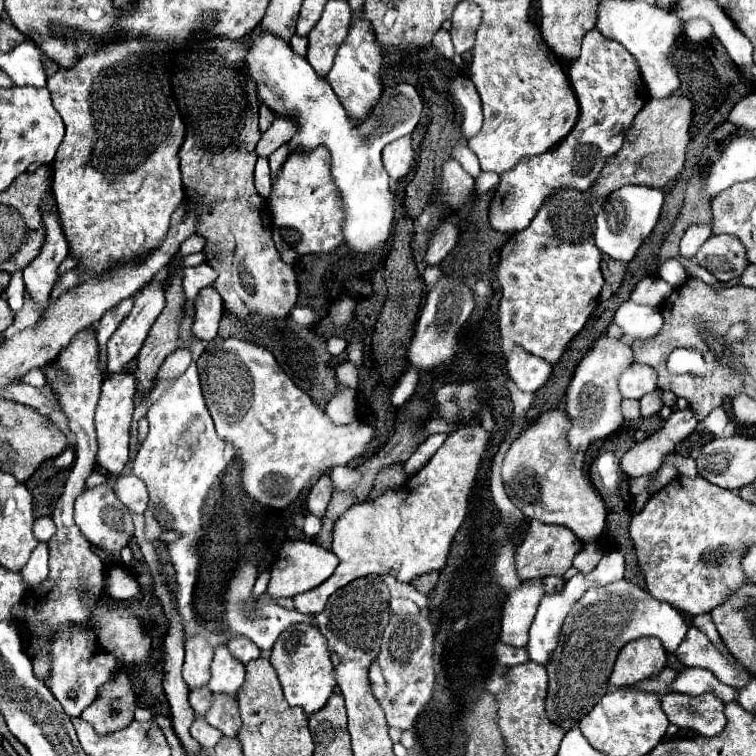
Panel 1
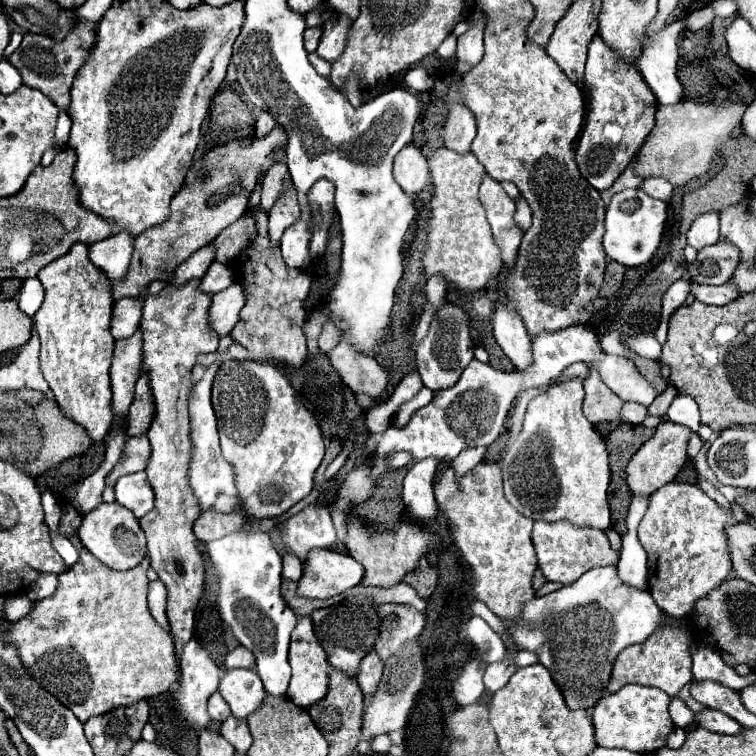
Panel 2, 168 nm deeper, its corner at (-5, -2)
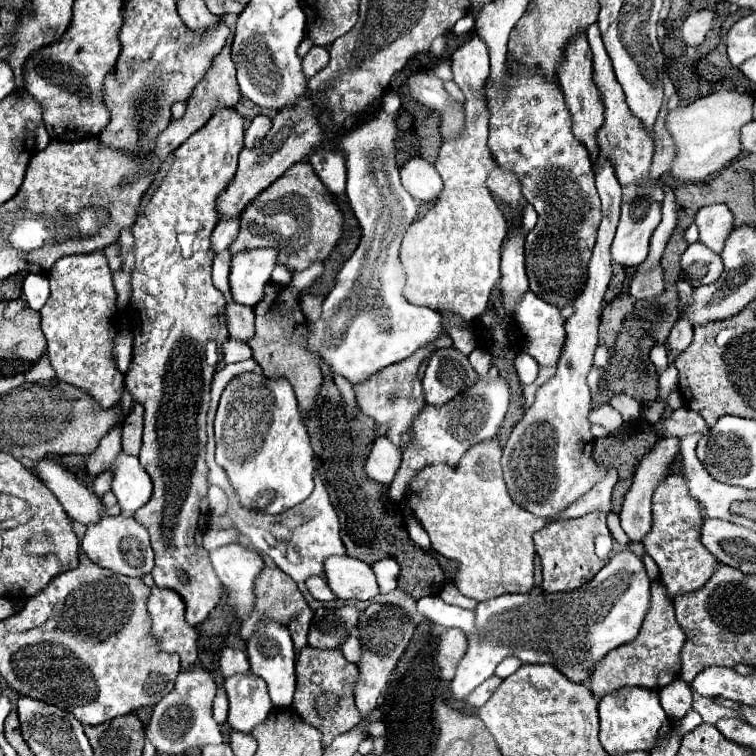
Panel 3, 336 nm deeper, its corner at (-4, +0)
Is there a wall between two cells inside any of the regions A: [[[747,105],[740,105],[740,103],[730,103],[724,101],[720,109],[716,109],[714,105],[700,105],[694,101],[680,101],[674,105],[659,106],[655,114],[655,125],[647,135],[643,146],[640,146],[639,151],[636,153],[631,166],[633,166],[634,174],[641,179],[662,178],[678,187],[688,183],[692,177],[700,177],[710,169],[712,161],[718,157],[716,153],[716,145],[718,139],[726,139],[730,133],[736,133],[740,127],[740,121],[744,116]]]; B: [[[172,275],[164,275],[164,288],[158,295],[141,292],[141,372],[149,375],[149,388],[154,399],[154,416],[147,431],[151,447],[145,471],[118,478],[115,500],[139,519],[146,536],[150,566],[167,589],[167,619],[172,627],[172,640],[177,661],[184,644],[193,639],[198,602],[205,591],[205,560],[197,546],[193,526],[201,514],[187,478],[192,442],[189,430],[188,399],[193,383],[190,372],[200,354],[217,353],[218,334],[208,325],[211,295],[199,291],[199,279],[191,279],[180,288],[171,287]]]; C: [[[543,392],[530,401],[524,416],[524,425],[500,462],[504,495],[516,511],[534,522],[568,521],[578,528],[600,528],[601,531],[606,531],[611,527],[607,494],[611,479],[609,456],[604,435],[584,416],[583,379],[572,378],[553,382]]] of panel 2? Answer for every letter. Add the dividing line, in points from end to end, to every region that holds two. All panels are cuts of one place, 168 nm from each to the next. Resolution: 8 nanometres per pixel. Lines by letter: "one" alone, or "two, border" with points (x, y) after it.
A: one
B: two, border (145, 469), (147, 480), (153, 491), (154, 503), (152, 508), (139, 519)
C: one

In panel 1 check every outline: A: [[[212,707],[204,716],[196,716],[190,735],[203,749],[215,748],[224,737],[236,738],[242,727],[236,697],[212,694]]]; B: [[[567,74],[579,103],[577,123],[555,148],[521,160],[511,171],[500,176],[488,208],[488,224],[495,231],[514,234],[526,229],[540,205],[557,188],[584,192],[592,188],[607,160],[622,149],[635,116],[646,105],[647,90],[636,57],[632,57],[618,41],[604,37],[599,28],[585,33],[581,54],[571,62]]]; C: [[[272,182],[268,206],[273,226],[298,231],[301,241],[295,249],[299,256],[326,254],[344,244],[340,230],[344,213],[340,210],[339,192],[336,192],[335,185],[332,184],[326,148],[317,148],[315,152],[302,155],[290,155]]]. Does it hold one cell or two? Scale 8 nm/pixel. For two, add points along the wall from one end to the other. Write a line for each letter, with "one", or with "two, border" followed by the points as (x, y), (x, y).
A: two, border (204, 716), (207, 721), (224, 735)
B: one
C: one

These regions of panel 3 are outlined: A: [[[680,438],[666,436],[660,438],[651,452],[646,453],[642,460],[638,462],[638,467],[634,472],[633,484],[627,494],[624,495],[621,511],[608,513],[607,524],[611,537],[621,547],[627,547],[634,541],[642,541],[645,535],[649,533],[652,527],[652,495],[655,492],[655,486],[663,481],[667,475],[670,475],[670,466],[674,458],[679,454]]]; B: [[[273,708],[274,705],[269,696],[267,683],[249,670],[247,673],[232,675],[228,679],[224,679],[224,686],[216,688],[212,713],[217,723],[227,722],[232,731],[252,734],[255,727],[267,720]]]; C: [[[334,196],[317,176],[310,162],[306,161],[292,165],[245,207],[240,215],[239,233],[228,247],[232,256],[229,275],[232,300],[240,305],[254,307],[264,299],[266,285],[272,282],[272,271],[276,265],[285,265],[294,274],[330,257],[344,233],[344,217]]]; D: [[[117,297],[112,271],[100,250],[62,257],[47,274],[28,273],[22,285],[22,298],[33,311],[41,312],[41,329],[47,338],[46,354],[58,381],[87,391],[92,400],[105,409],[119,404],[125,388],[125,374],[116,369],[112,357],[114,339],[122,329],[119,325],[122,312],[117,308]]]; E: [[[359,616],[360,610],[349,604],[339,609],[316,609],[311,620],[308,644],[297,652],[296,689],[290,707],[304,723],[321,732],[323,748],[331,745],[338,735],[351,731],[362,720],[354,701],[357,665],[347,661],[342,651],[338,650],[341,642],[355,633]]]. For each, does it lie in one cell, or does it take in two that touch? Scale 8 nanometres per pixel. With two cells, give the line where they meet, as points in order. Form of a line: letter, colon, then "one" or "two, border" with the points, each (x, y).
A: two, border (618, 514), (620, 527), (631, 541)
B: two, border (224, 687), (228, 700), (226, 721)
C: two, border (232, 256), (245, 248), (270, 247), (276, 250), (276, 264)
D: two, border (46, 274), (50, 293), (40, 311)
E: two, border (307, 644), (318, 648), (335, 648), (337, 650)

